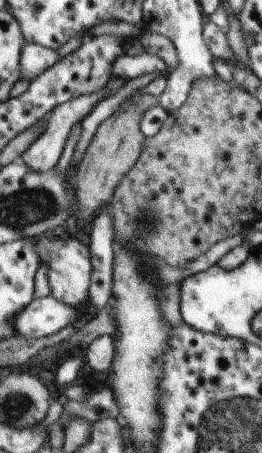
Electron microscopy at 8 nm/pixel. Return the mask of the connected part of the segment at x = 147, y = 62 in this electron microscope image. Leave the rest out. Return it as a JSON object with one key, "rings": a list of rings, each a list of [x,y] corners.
{"rings":[[[144,51],[136,56],[127,56],[125,53],[118,56],[111,68],[113,69],[111,77],[118,76],[128,80],[146,73],[154,77],[166,75],[168,71],[162,58]]]}

